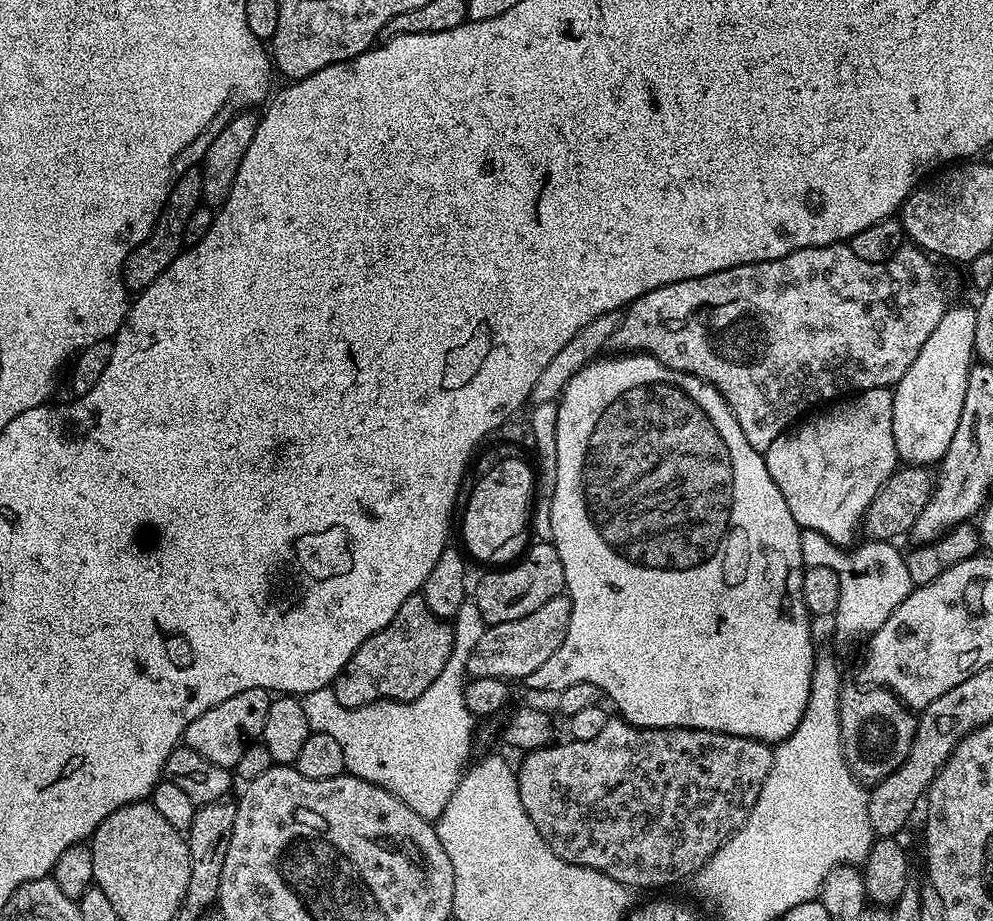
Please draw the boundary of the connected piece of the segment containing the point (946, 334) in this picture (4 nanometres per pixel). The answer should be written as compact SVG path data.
M964 304L945 307L938 326L934 326L934 334L926 338L922 350L918 350L918 358L910 362L910 370L902 374L902 378L894 386L892 401L894 402L894 446L897 457L908 466L932 466L943 460L950 446L950 438L954 438L954 430L958 430L958 418L962 418L962 401L966 398L966 378L970 378L970 370L974 363L974 326L976 325L975 307L967 308Z

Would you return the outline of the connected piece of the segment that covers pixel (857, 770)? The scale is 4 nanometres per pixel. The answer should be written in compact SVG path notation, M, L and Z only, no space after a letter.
M845 687L840 693L840 733L846 766L865 785L871 786L894 774L910 754L917 717L887 688Z

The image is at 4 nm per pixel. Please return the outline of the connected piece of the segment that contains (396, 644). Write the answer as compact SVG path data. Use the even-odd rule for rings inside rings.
M423 595L406 598L392 621L378 634L366 638L366 642L362 642L362 646L354 650L350 662L346 662L346 666L336 675L334 691L338 702L342 702L342 706L347 708L361 708L379 700L418 699L422 690L426 690L426 686L430 686L430 682L434 682L434 678L442 674L442 666L446 666L450 658L453 631L453 625L449 621L439 620L430 610L430 606L426 606Z

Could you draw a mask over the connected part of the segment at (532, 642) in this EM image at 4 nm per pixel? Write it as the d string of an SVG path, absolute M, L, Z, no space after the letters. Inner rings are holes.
M561 594L550 598L546 606L538 606L534 614L526 614L526 618L487 625L482 638L478 638L478 646L474 646L470 654L467 675L473 680L498 678L505 682L523 681L534 674L534 670L538 670L542 662L546 662L550 654L558 650L558 646L562 646L562 638L566 638L566 630L570 630L571 613L571 600Z

